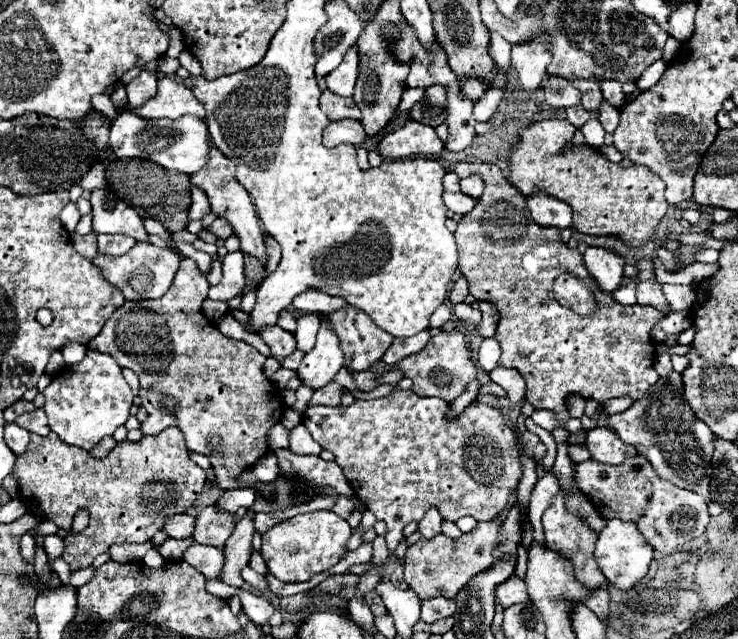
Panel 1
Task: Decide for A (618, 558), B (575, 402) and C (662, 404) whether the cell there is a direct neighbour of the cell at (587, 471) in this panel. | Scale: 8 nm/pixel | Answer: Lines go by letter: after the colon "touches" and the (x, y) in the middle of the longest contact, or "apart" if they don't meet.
A: touches (636, 528)
B: apart
C: touches (669, 480)

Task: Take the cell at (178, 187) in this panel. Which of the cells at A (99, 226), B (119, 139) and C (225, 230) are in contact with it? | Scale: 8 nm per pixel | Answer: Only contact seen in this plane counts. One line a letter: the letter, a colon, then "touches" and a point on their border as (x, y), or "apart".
A: touches (124, 201)
B: touches (155, 162)
C: apart

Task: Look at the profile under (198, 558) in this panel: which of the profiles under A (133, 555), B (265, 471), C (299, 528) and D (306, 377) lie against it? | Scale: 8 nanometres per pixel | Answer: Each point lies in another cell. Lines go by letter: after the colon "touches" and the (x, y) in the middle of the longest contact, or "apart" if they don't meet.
A: apart
B: apart
C: apart
D: apart

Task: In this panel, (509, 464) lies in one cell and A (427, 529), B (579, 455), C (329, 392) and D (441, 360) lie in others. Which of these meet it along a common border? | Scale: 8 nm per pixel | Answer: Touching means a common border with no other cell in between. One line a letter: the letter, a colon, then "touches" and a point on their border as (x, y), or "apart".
A: touches (428, 510)
B: apart
C: touches (325, 405)
D: touches (430, 396)

